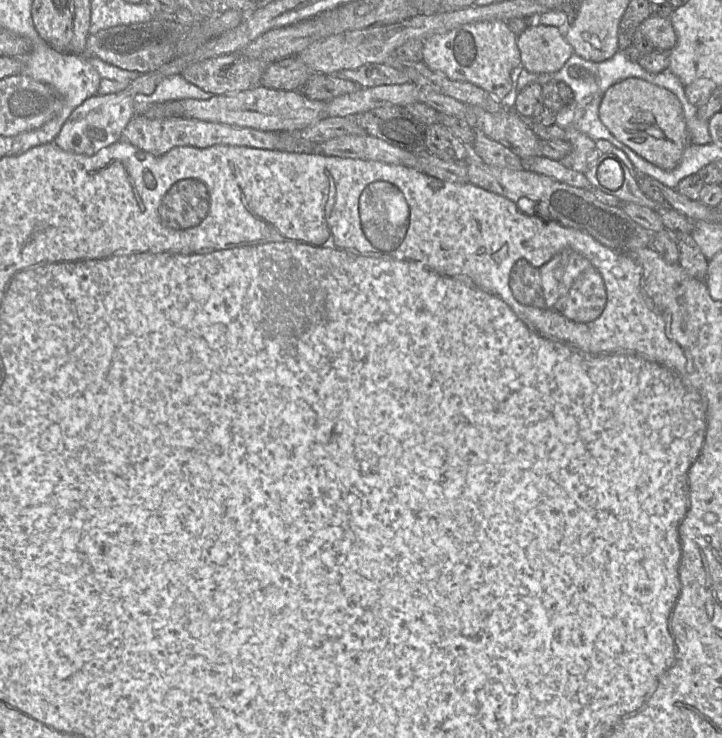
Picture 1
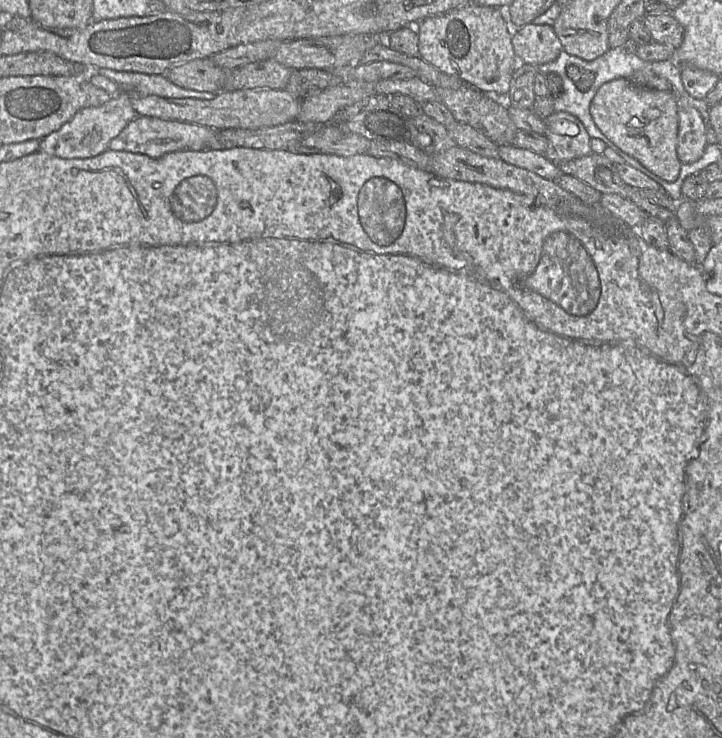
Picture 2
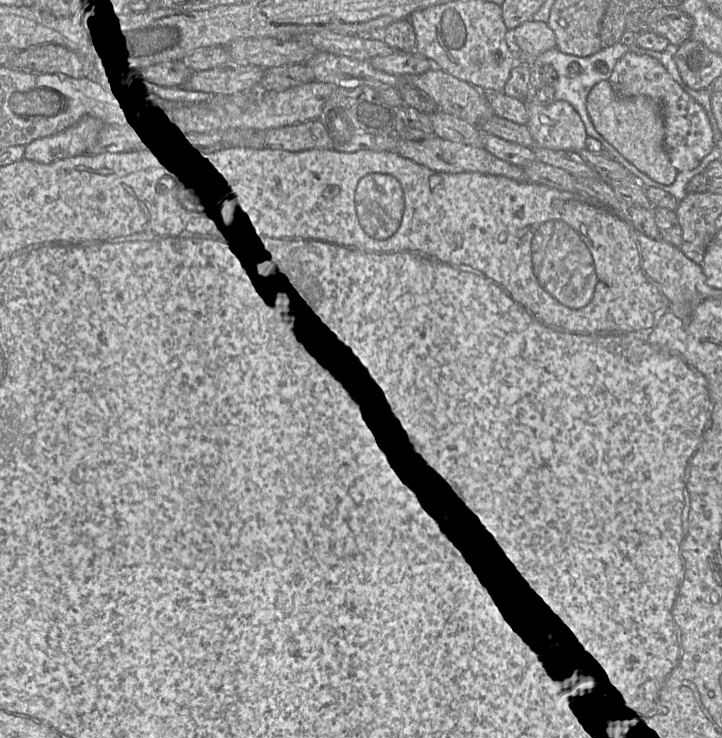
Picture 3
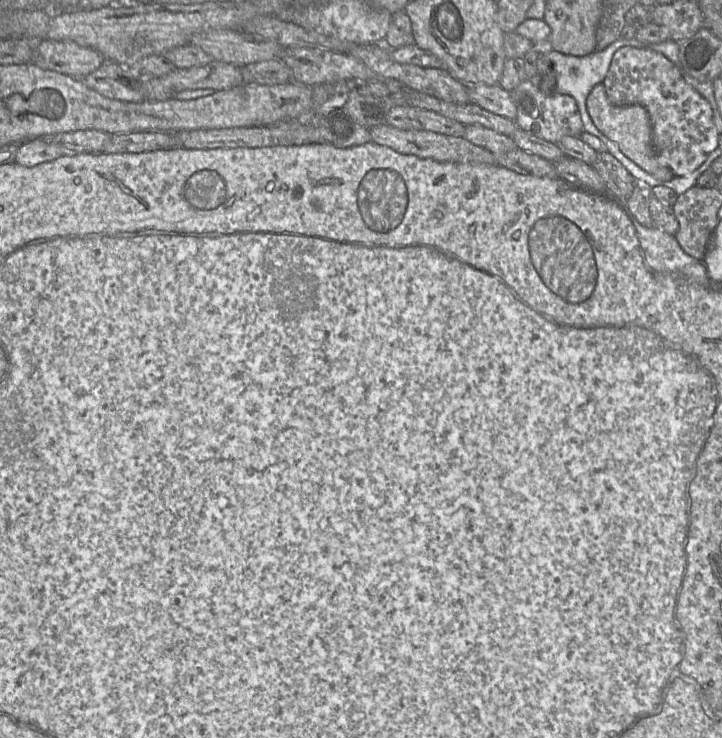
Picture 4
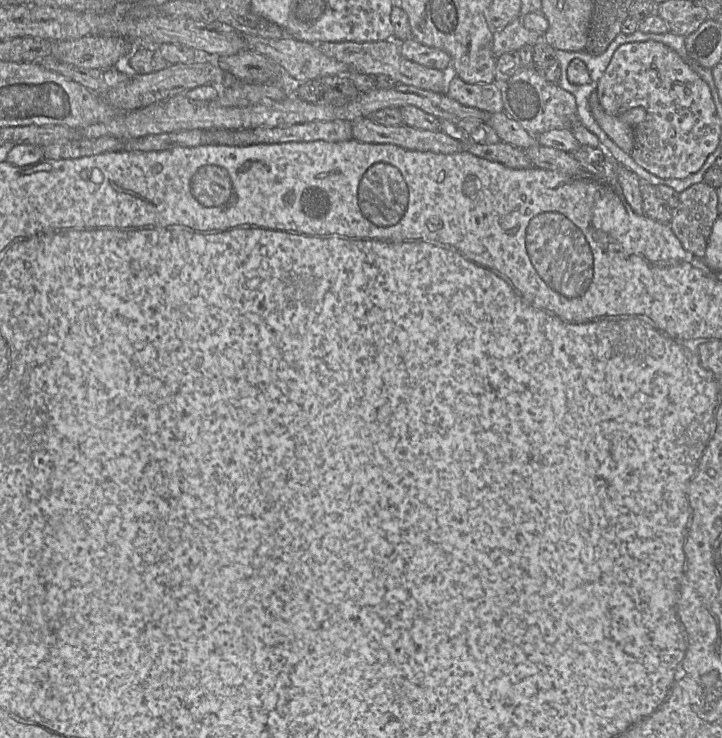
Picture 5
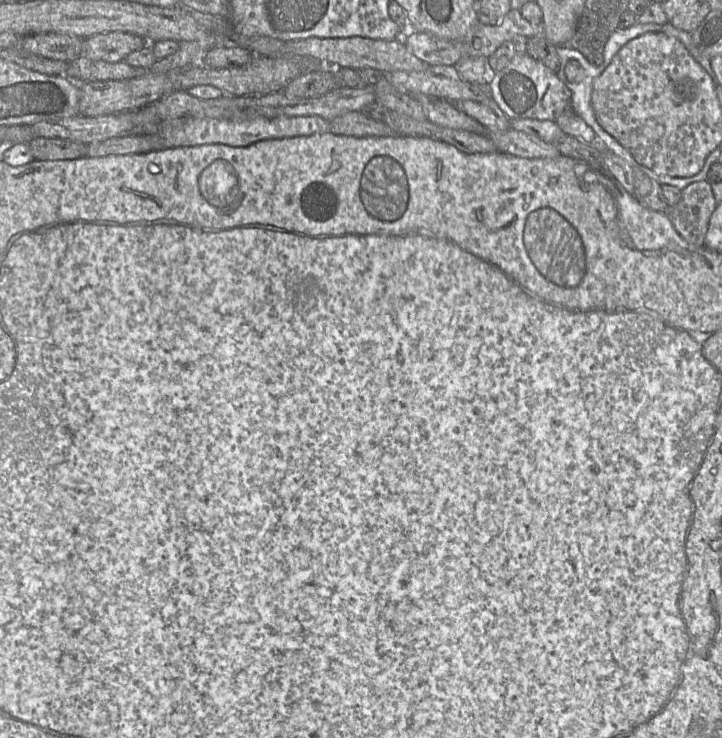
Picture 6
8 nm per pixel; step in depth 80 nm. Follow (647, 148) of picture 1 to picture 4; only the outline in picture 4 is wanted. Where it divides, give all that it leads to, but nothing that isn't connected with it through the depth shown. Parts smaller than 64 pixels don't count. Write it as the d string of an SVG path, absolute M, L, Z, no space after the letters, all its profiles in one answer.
M602 83L593 87L586 99L587 111L599 131L616 143L621 152L639 167L661 181L670 181L675 175L658 158L652 143L652 126L647 110L638 104L627 106L612 105Z

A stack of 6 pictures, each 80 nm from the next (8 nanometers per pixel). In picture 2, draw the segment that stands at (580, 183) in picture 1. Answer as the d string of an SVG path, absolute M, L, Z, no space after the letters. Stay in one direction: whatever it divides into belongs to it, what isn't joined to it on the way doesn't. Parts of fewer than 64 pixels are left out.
M502 145L498 149L501 160L511 165L524 168L539 176L554 180L563 172L560 167L545 155L523 149L515 145Z

